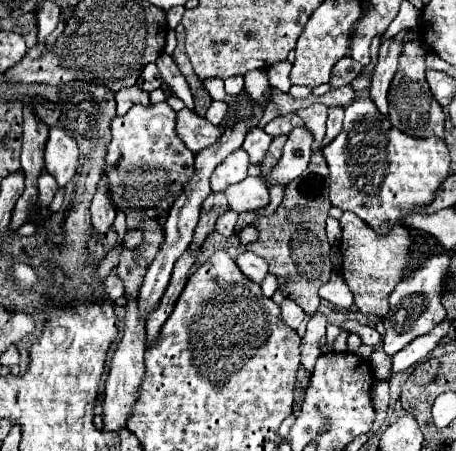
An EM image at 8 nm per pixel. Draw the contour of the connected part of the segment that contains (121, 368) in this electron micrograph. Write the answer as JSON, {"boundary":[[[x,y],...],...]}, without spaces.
{"boundary":[[[127,299],[127,317],[125,317],[125,331],[121,337],[121,343],[117,345],[117,351],[113,353],[109,379],[105,385],[105,397],[103,397],[103,429],[111,433],[119,433],[125,427],[125,421],[129,419],[129,413],[133,409],[133,401],[137,401],[137,393],[143,381],[143,353],[145,353],[145,323],[139,317],[137,299]]]}

